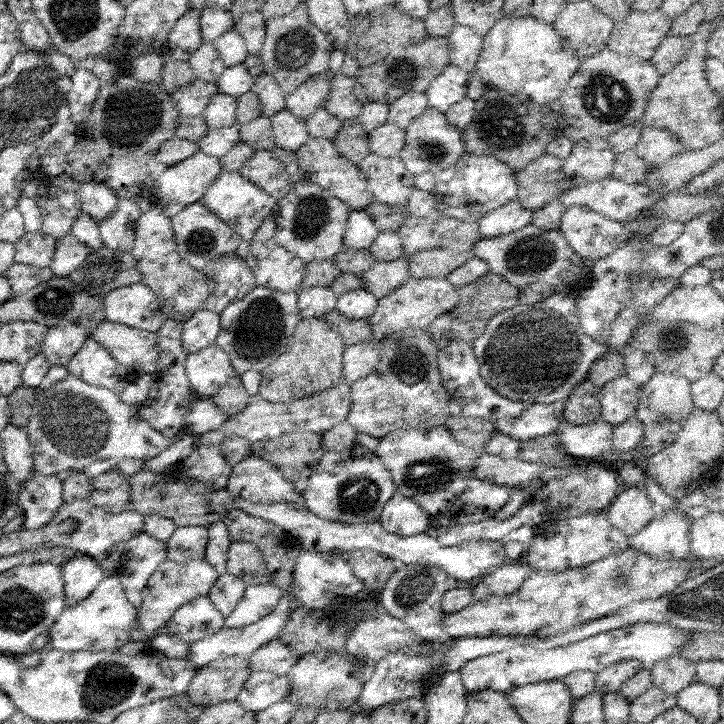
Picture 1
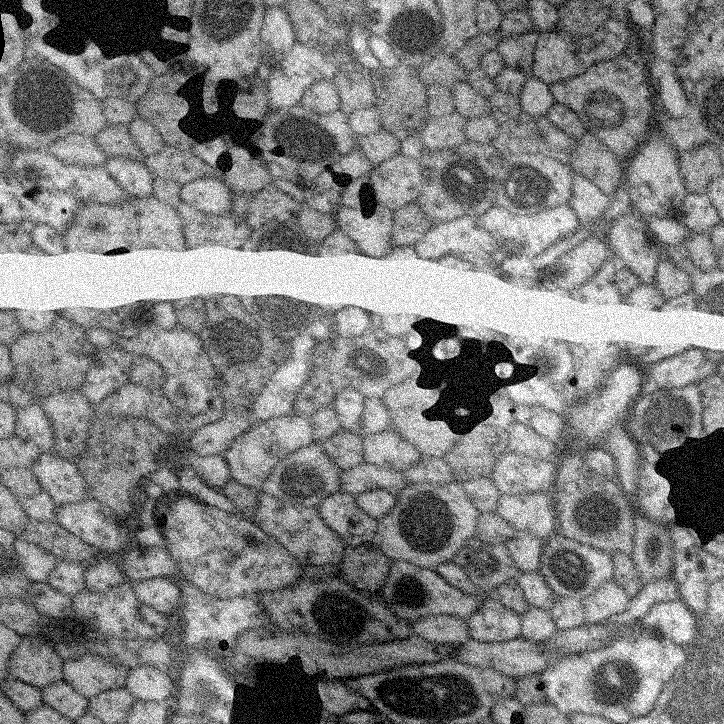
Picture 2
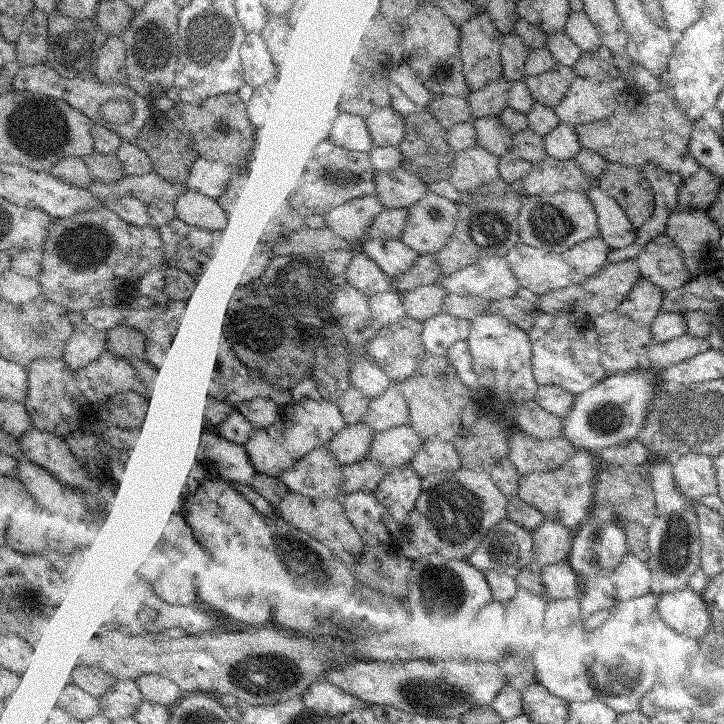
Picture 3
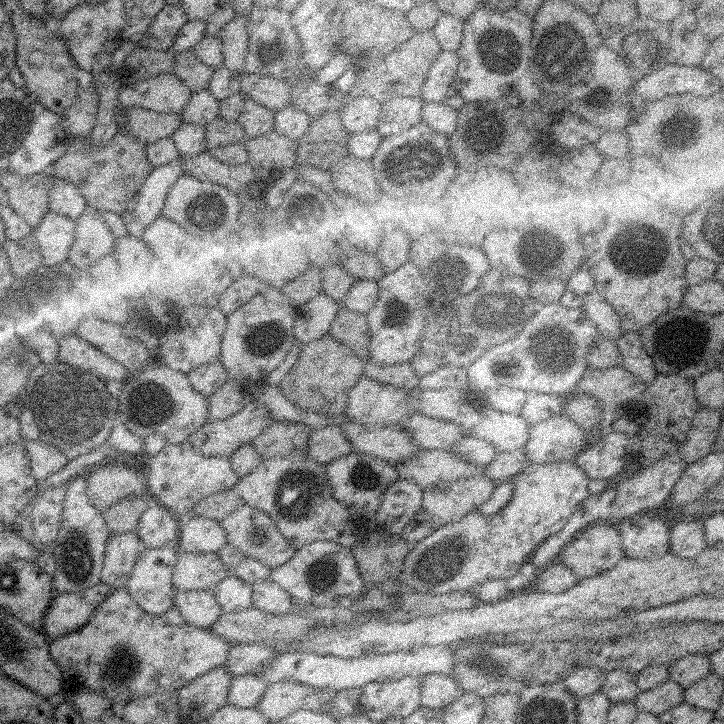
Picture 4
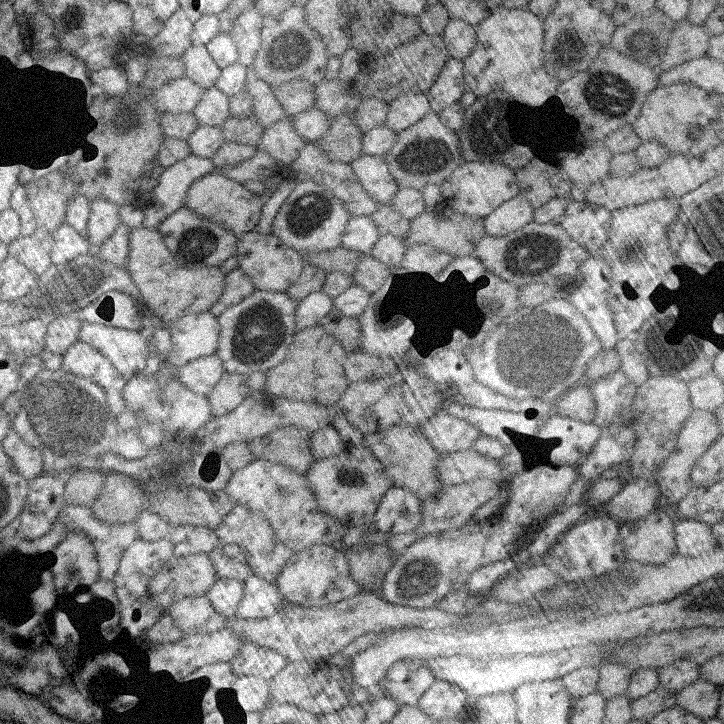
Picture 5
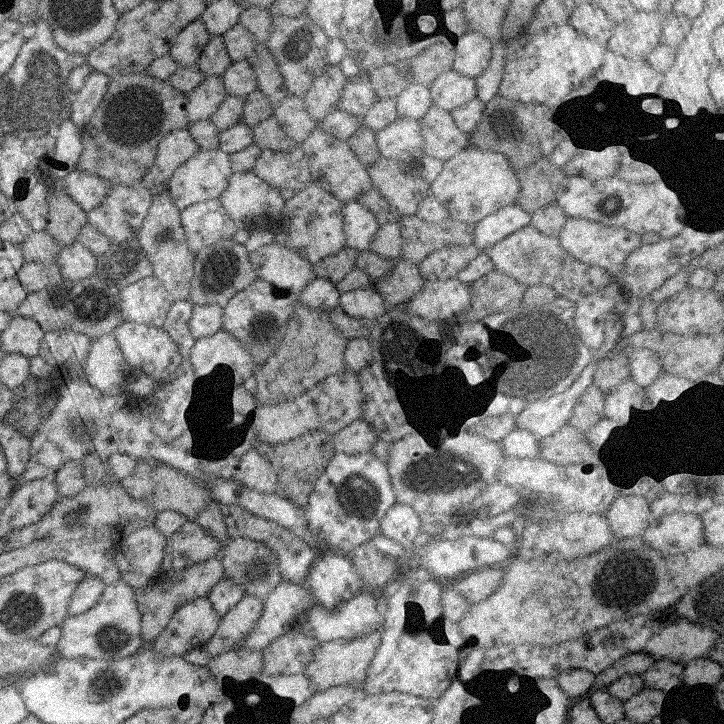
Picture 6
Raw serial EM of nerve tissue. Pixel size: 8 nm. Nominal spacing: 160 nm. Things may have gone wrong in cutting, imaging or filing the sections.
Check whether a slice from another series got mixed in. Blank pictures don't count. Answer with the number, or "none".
none

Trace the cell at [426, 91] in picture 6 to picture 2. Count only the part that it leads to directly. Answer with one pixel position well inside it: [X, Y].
[322, 98]

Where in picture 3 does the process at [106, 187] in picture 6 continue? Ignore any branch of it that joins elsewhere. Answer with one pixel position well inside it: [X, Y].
[661, 262]

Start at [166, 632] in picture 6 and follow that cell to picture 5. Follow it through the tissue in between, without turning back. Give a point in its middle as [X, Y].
[195, 616]

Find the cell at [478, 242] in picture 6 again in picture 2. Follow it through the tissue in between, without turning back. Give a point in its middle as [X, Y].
[211, 198]

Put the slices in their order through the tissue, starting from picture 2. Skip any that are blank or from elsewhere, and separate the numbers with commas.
2, 3, 4, 5, 1, 6

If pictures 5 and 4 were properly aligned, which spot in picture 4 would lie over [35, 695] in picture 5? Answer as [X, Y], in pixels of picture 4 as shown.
[43, 693]

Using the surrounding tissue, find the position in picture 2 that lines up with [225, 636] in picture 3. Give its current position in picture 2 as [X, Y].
[213, 635]

